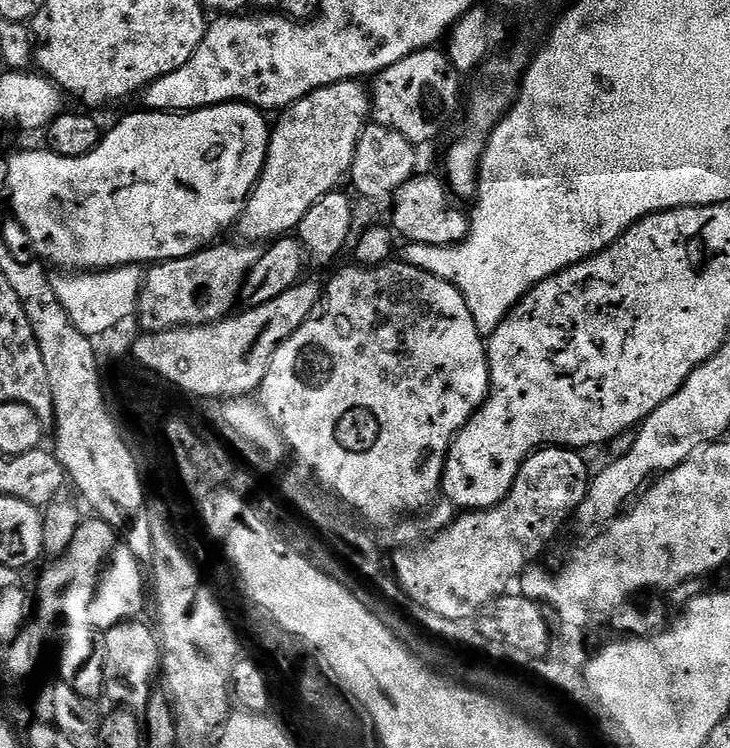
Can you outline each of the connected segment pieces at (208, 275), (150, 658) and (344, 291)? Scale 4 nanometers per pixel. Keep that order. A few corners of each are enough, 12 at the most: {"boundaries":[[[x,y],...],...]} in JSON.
{"boundaries":[[[220,243],[143,273],[141,329],[237,307],[261,249]],[[143,619],[104,632],[106,664],[128,688],[112,696],[147,709],[162,676],[162,641]],[[342,269],[258,403],[365,525],[437,499],[488,397],[466,298]]]}

